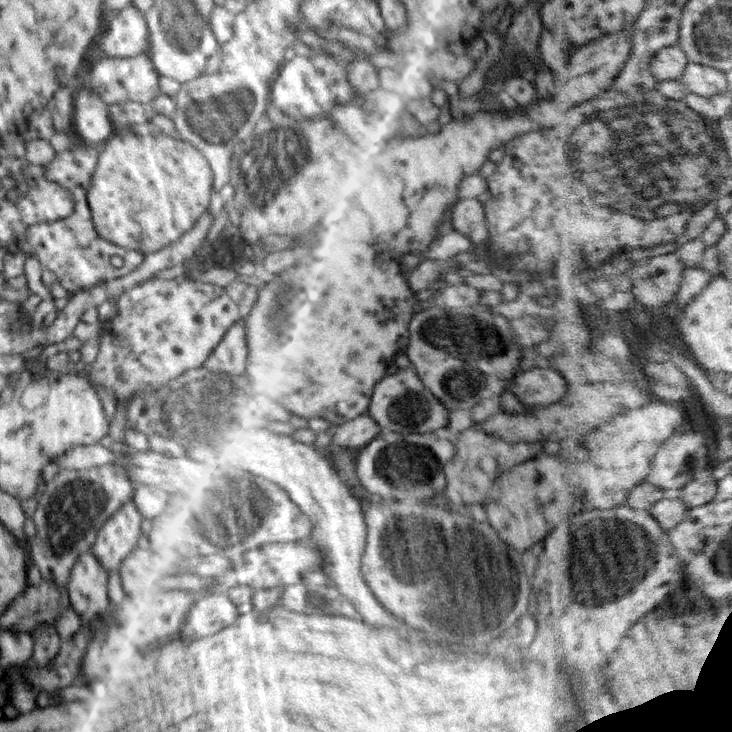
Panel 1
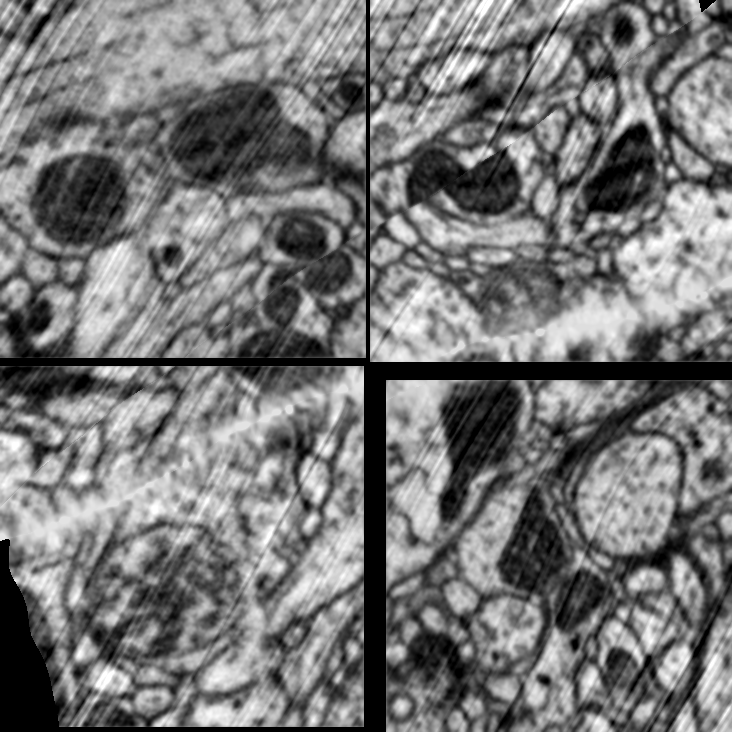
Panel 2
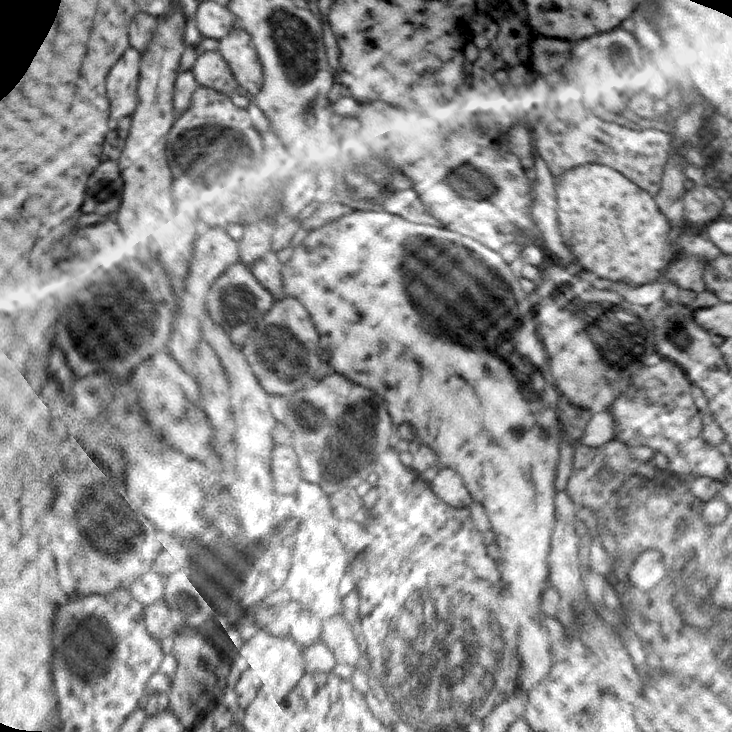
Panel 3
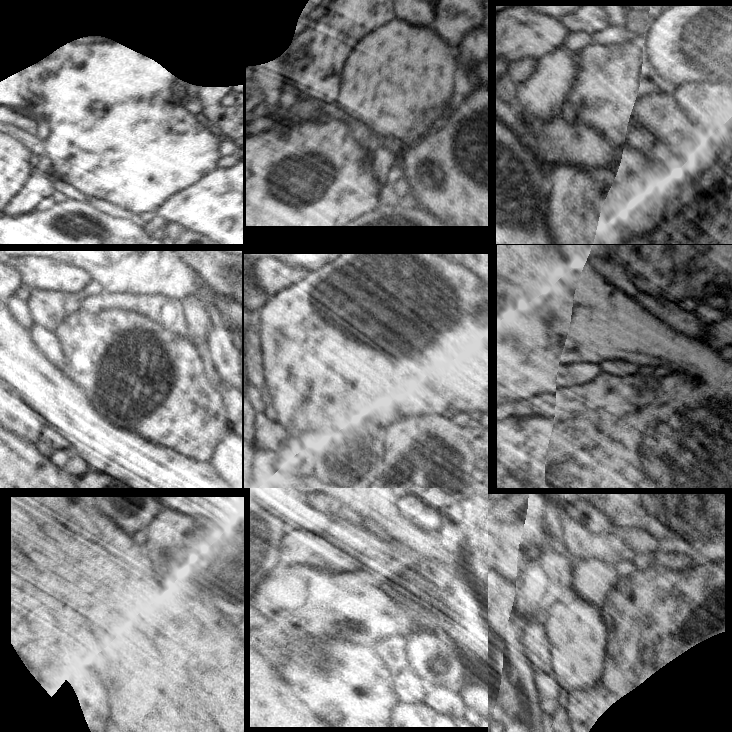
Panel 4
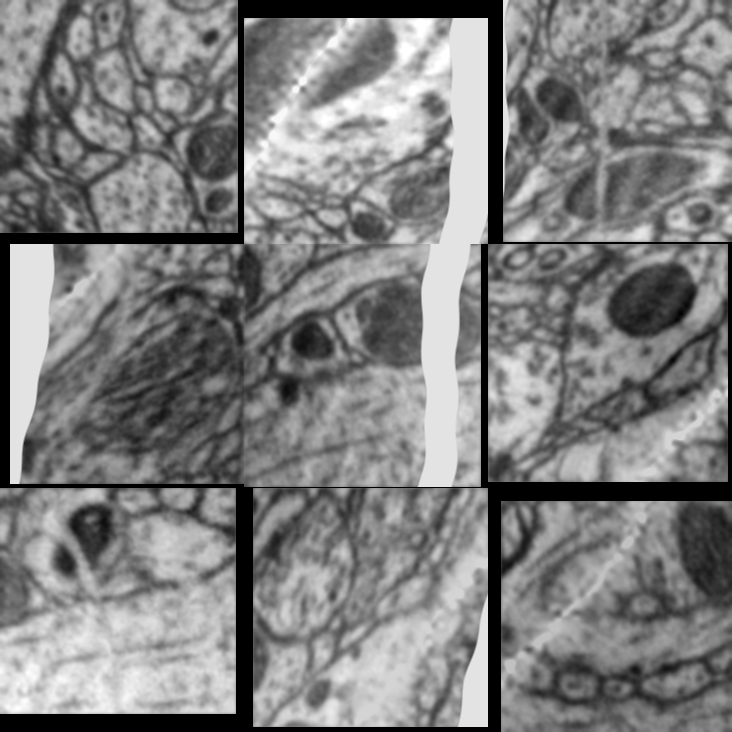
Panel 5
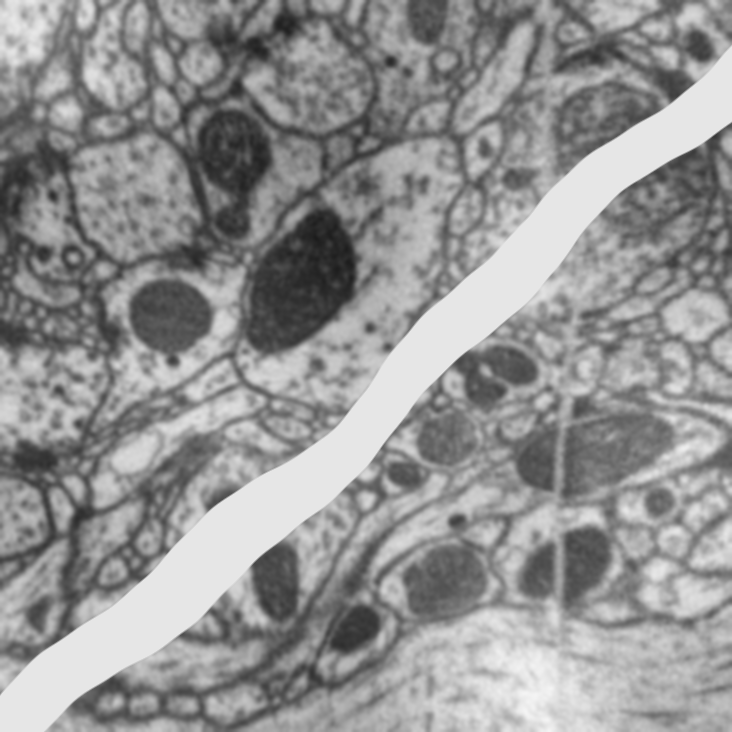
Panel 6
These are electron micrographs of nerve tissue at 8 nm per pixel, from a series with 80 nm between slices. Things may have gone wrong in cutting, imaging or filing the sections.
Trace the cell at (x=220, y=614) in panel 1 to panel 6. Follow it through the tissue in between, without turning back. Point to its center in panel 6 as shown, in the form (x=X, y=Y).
(x=231, y=707)

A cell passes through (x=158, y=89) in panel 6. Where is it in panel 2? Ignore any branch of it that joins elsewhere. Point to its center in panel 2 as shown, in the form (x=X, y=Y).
(x=644, y=575)

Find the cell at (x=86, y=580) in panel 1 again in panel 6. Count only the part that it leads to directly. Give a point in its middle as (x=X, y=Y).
(x=115, y=571)

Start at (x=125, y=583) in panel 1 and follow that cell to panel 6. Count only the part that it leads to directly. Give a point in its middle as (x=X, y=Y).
(x=150, y=539)

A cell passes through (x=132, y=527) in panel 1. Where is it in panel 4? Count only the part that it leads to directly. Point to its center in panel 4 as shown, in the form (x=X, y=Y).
(x=41, y=273)

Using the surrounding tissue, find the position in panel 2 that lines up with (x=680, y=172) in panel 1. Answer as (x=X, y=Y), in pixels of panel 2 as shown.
(x=129, y=585)

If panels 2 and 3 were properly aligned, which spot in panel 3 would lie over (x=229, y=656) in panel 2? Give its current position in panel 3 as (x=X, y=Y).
(x=521, y=653)

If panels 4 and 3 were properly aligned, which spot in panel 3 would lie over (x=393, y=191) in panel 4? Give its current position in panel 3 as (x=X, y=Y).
(x=524, y=265)

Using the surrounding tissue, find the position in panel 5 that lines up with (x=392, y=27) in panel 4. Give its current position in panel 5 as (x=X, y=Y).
(x=95, y=189)

